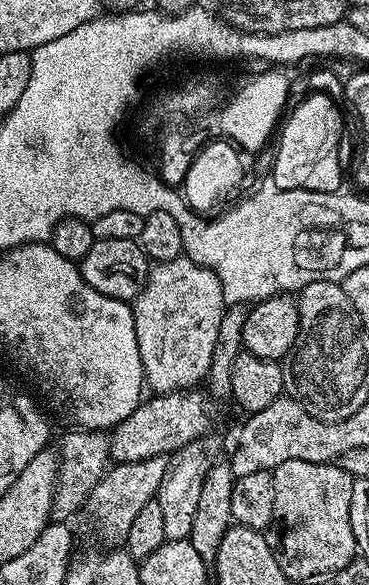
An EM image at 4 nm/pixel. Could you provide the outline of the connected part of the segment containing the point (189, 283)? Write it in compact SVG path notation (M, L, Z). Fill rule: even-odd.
M180 257L150 268L131 312L137 329L137 349L141 349L143 377L154 394L190 391L206 380L224 310L221 281L194 258Z

